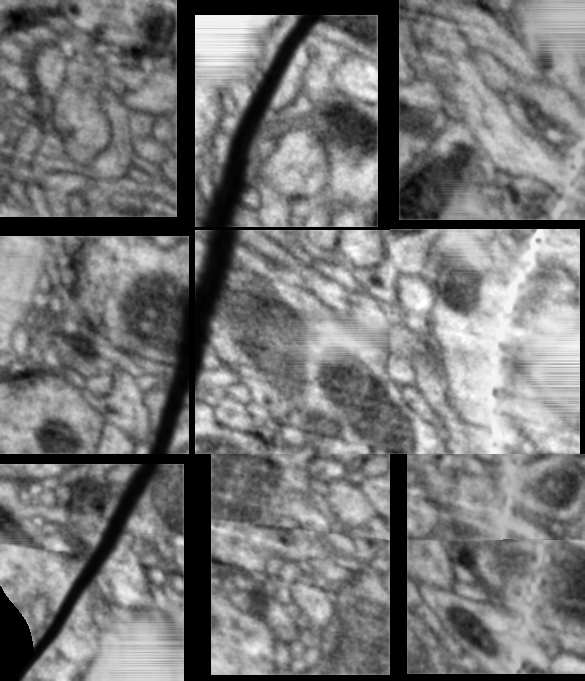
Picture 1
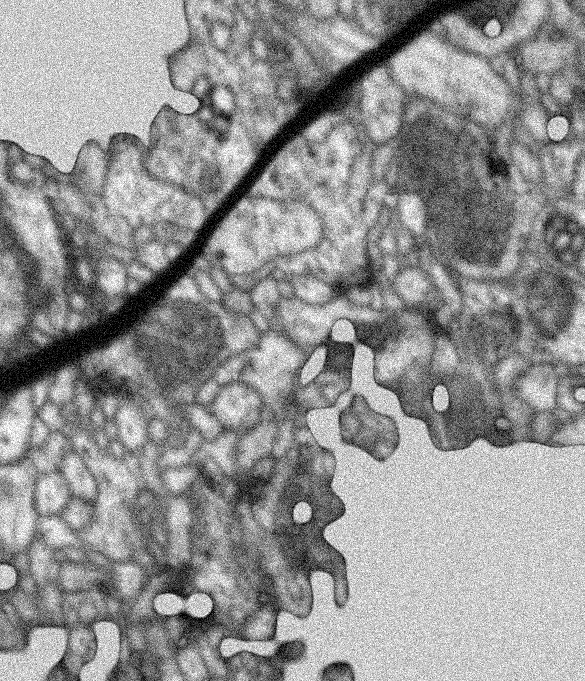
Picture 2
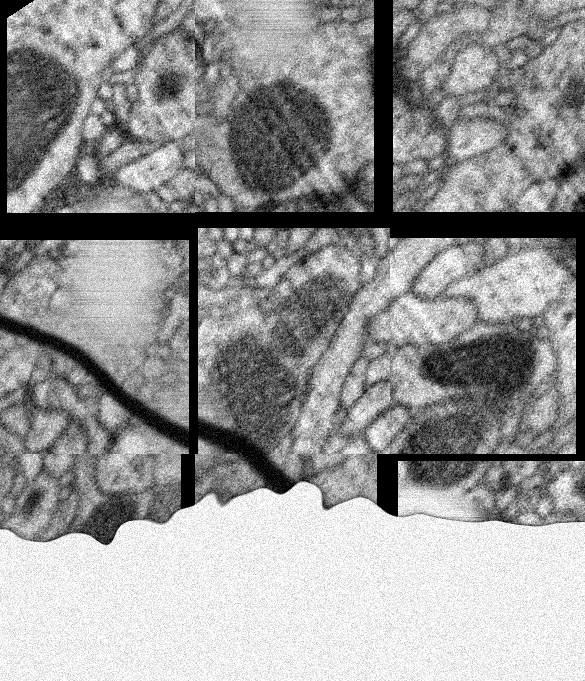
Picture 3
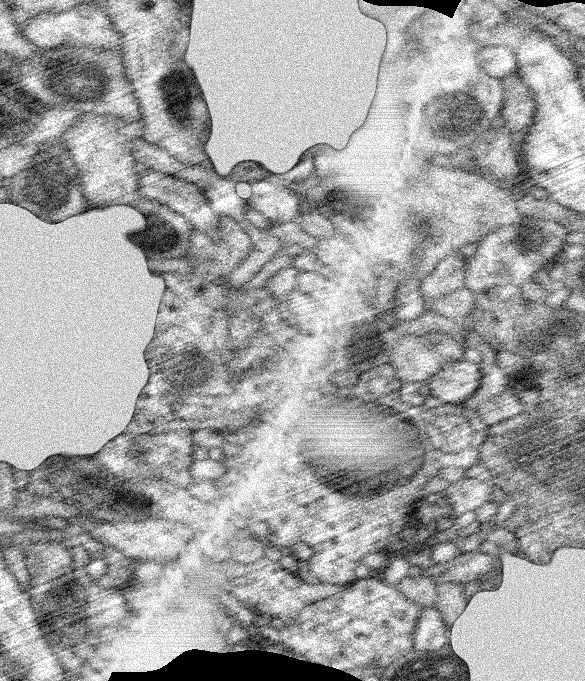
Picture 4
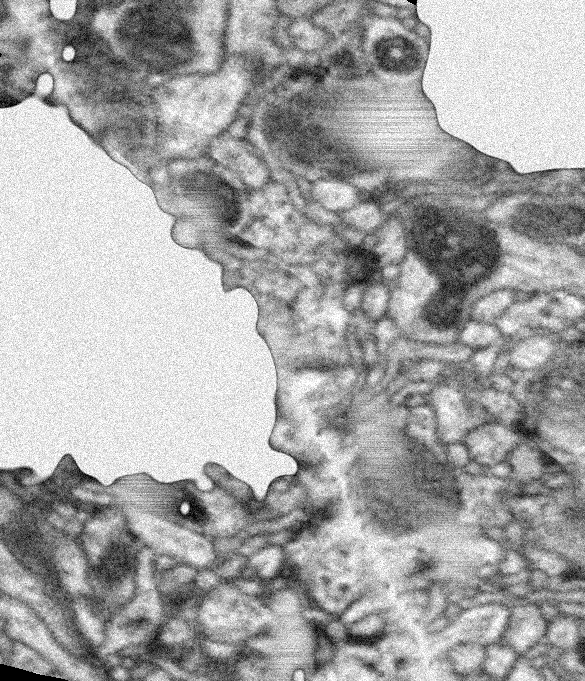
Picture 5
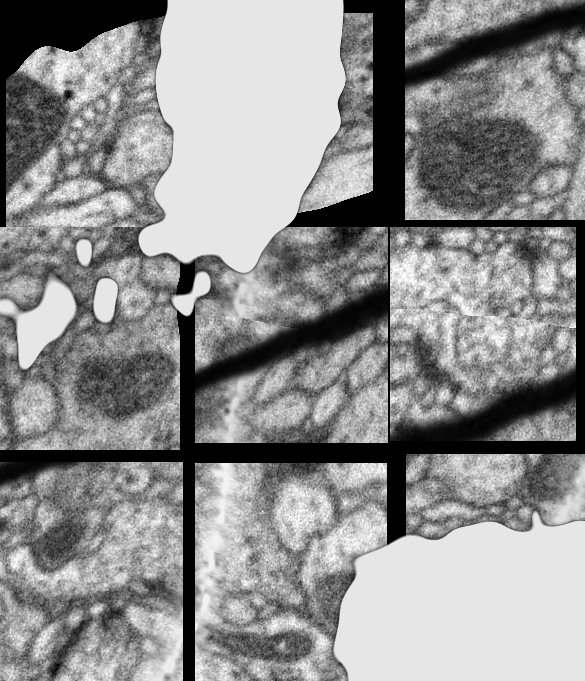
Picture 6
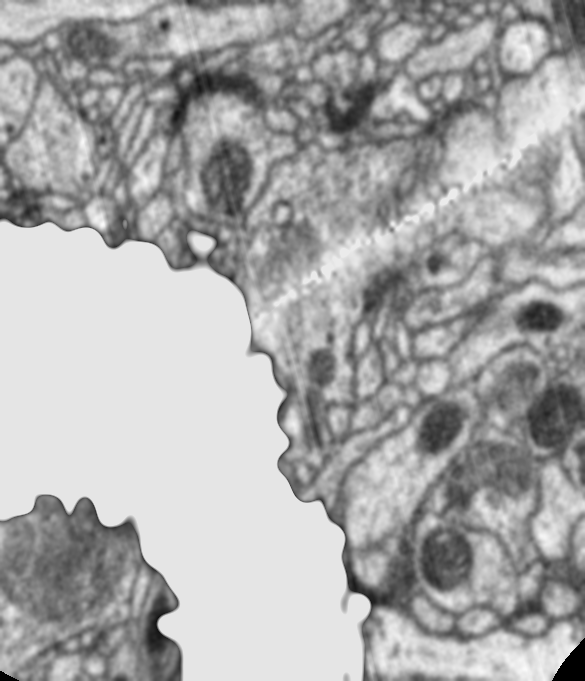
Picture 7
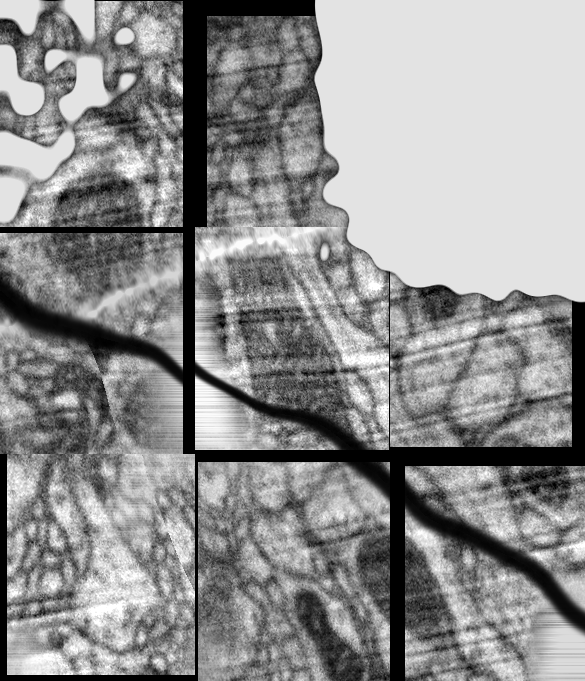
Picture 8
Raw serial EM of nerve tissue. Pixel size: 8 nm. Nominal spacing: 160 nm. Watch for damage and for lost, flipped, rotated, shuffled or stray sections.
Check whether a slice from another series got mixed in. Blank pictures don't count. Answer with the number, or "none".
none

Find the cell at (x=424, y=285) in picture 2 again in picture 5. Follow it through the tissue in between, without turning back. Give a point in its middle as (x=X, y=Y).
(x=391, y=248)

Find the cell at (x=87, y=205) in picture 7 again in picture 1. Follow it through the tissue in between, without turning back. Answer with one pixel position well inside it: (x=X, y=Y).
(x=116, y=448)

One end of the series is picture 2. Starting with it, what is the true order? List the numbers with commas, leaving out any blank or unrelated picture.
2, 5, 4, 7, 1, 8, 3, 6

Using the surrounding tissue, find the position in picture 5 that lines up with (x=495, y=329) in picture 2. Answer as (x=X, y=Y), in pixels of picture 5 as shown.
(x=459, y=154)

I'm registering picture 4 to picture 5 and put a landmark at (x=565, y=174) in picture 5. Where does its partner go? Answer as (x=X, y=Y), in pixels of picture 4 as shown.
(x=500, y=121)

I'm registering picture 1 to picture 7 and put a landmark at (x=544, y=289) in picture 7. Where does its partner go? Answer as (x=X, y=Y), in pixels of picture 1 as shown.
(x=434, y=131)

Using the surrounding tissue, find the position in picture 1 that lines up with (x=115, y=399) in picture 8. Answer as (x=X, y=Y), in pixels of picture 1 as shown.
(x=145, y=509)

